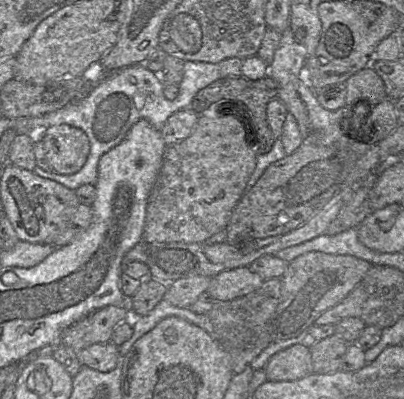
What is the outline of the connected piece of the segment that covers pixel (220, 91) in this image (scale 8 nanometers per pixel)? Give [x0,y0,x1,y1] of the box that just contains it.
[190,75,279,155]

